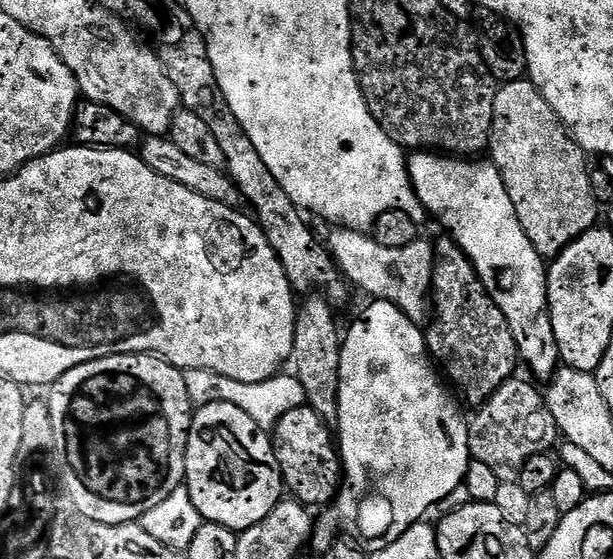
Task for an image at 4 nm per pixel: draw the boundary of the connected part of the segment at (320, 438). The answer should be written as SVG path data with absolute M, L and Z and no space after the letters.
M308 404L291 408L287 416L277 421L271 431L273 451L281 469L281 480L286 491L303 506L325 508L341 489L341 455L334 431Z

